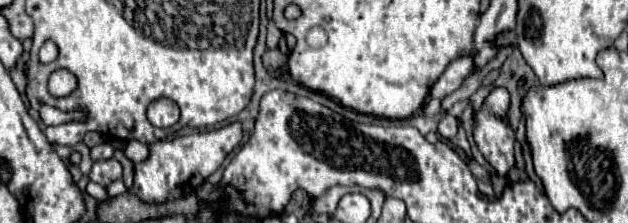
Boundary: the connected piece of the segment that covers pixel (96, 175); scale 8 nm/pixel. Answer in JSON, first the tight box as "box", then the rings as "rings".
{"box":[89,158,123,186],"rings":[[[111,158],[111,160],[103,160],[103,162],[95,162],[93,164],[93,170],[89,174],[89,180],[101,184],[101,186],[109,186],[113,180],[119,180],[123,174],[121,170],[121,164]]]}

